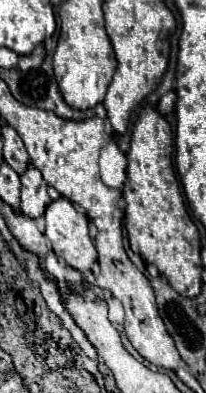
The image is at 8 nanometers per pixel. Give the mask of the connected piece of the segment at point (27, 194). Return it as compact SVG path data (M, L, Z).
M28 165L28 171L22 175L22 213L38 219L40 215L44 215L50 201L52 199L48 195L48 185L42 179L42 173L34 165Z

